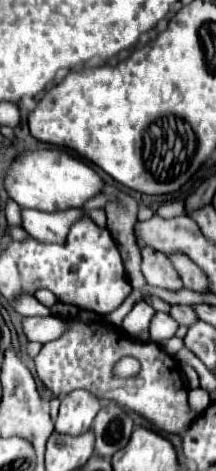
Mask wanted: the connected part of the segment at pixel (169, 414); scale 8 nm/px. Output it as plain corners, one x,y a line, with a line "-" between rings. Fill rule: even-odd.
71,321
71,329
65,331
59,339
45,343
41,353
35,357
35,367
37,367
37,375
39,379
45,383
45,387
49,391
53,391
57,397
65,397
67,393
71,393
73,389
85,389
91,391
95,397
99,397
101,401
117,401
123,407
127,407
129,411
145,417
147,421
151,421
157,429
163,429
167,433
177,433
183,435
187,431
187,427
191,427
191,423
197,419
197,413
189,407
189,397
187,397
187,387
181,381
179,375
179,365
175,363
175,359
163,351
163,347
159,347
157,343
143,343
137,339
127,339
125,333
121,329
113,329
107,323
79,323
79,321
-
131,355
135,359
139,359
141,363
141,373
129,379
113,379
113,365
125,357

